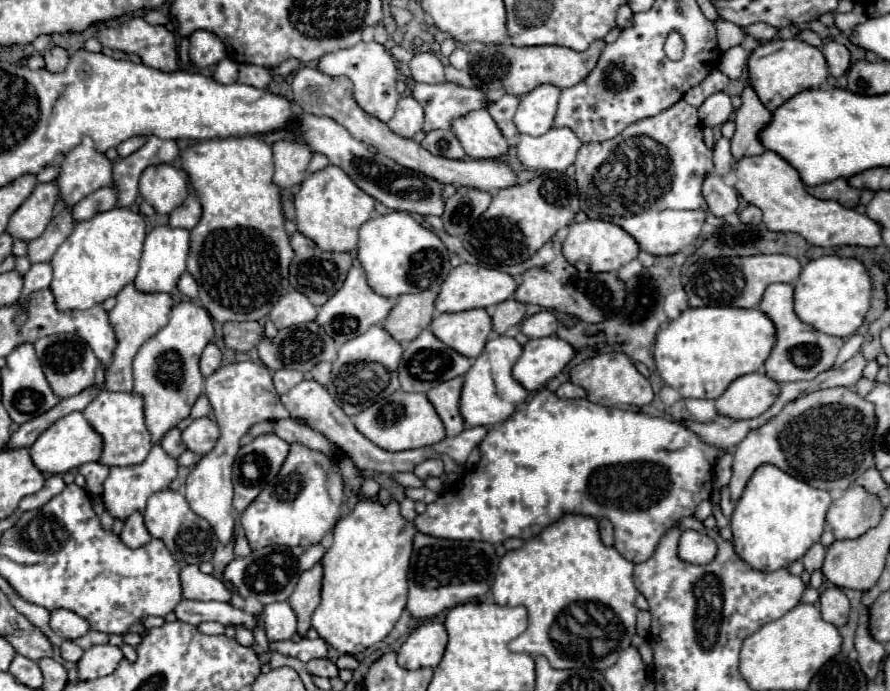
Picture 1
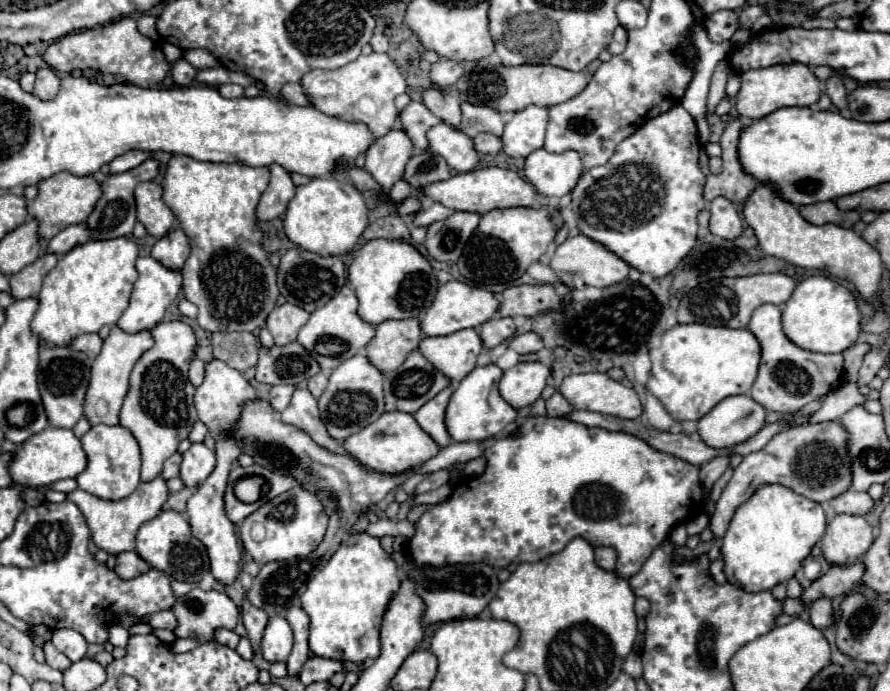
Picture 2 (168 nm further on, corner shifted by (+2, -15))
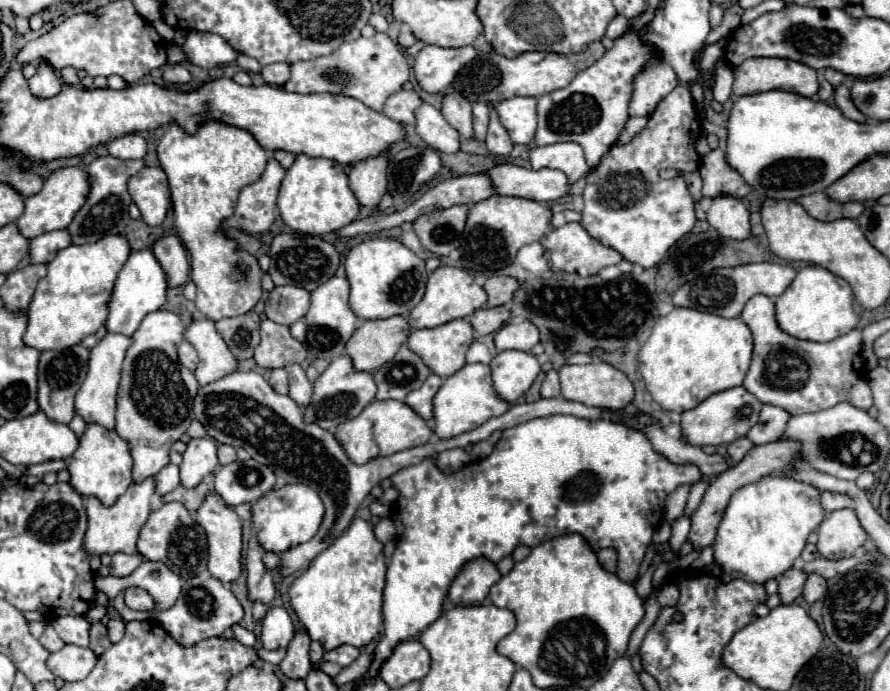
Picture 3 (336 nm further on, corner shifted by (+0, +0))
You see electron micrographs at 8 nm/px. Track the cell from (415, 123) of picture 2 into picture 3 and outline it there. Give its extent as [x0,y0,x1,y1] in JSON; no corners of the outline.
[383,91,423,125]

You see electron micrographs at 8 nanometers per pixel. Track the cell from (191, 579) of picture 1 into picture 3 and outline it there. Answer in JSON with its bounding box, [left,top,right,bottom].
[155,577,243,647]

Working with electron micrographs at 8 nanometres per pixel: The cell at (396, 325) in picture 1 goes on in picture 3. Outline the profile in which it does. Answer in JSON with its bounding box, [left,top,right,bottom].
[345,317,409,373]

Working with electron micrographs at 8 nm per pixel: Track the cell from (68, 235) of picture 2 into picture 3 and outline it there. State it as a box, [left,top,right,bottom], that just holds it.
[29,231,69,265]

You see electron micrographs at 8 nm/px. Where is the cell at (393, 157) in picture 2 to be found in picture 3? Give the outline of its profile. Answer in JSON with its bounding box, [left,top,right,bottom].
[349,157,387,207]

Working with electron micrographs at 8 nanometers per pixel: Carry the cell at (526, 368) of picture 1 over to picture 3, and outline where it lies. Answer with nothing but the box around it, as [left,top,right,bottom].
[489,351,541,403]

